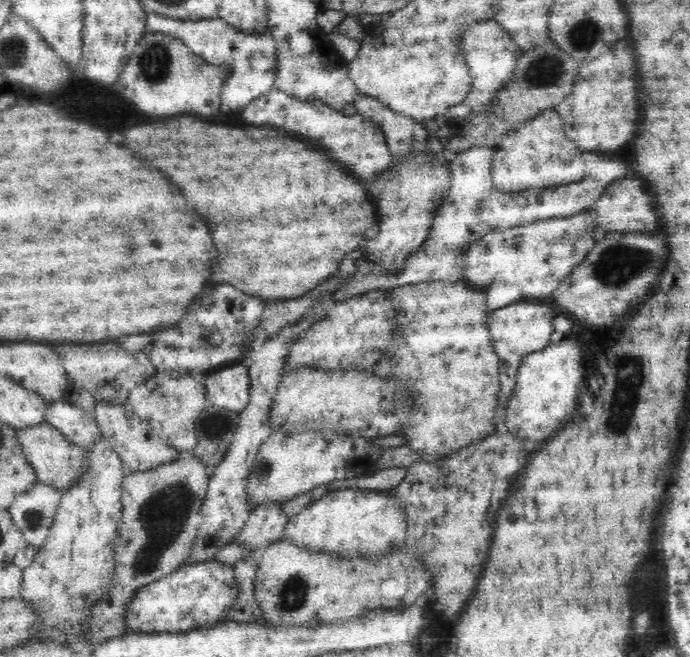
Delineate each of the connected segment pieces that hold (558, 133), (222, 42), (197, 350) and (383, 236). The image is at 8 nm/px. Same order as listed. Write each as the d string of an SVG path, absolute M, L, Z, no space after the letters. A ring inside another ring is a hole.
M544 110L534 118L524 121L506 139L505 144L495 147L493 158L492 178L494 188L500 192L518 192L536 190L538 188L552 188L552 186L562 186L562 184L572 184L580 181L589 172L584 168L582 162L582 150L576 150L576 146L564 136L562 120L558 112L554 110Z
M144 6L144 11L146 11L148 32L150 33L162 32L163 34L182 40L182 42L186 44L186 47L192 53L194 53L194 55L202 57L208 64L230 66L230 78L228 78L229 80L226 82L226 84L224 85L224 88L222 88L222 92L220 93L221 106L226 106L226 108L232 108L232 110L236 110L236 108L244 108L246 104L250 104L253 100L260 98L260 96L264 96L267 92L270 92L270 90L273 90L275 88L275 78L276 78L277 68L278 68L278 59L277 59L278 50L277 50L276 41L272 37L272 34L269 31L267 31L266 33L244 33L242 32L242 30L238 30L234 28L234 26L226 23L226 21L218 19L218 18L198 20L198 21L192 21L192 20L184 21L183 19L162 18L162 16L154 12L147 12L147 10L145 10L145 6Z
M210 284L202 298L190 306L190 314L186 316L184 320L184 326L174 326L174 328L168 328L168 330L162 330L162 332L156 332L152 334L154 338L154 346L152 346L152 354L149 358L152 358L152 366L160 368L160 370L178 370L190 372L192 370L202 370L206 372L208 368L208 373L223 367L226 362L232 362L237 358L242 358L242 354L247 352L244 346L246 338L252 334L252 330L262 322L262 312L264 312L264 304L260 298L252 298L244 292L238 292L234 286L230 284L218 284L216 288Z
M426 150L421 159L417 156L406 158L406 166L400 168L398 176L392 178L392 188L380 194L376 200L380 216L380 232L374 240L366 244L366 258L374 260L386 269L386 274L401 271L407 258L426 240L429 227L433 225L434 212L440 208L442 200L449 195L451 188L450 162L437 158L432 150Z

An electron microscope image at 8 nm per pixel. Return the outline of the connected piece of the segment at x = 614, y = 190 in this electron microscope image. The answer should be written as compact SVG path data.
M624 178L624 180L613 182L594 204L594 212L596 212L594 221L600 234L610 231L634 232L634 230L654 232L660 224L658 212L654 210L652 196L646 192L642 180L638 178Z

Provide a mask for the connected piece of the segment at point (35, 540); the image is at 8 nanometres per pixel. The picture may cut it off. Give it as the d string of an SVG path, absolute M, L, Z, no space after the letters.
M38 482L16 495L8 510L28 545L39 549L46 542L62 495L63 491Z

